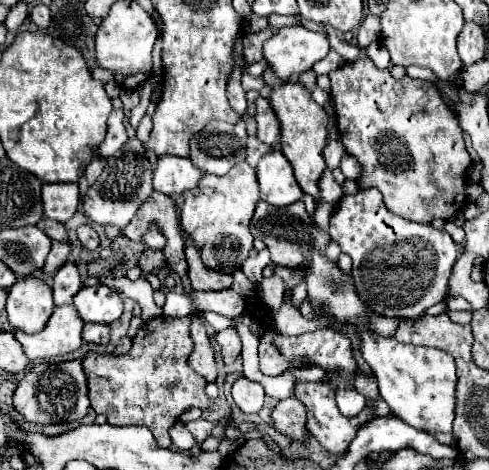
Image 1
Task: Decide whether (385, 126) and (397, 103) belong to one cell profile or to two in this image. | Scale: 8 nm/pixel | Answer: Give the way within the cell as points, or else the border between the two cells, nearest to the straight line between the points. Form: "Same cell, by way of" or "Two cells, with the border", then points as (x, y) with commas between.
Same cell, by way of (397, 116)

